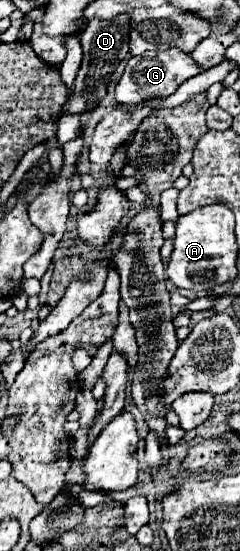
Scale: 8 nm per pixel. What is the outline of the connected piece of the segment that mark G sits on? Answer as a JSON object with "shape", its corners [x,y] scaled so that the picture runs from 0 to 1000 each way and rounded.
{"shape":[[[704,87],[688,94],[654,94],[654,98],[579,98],[579,102],[546,102],[529,109],[529,123],[479,160],[479,181],[521,192],[571,192],[596,181],[629,181],[629,178],[688,178],[704,171],[721,171],[721,163],[738,163],[738,156],[754,149],[771,149],[779,142],[829,134],[838,123],[813,116],[813,109],[729,87]]]}

